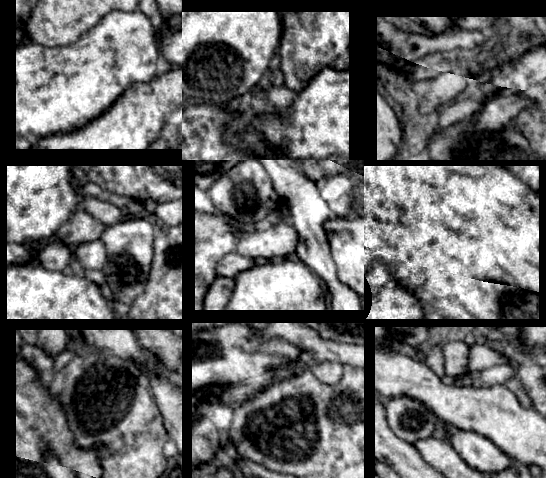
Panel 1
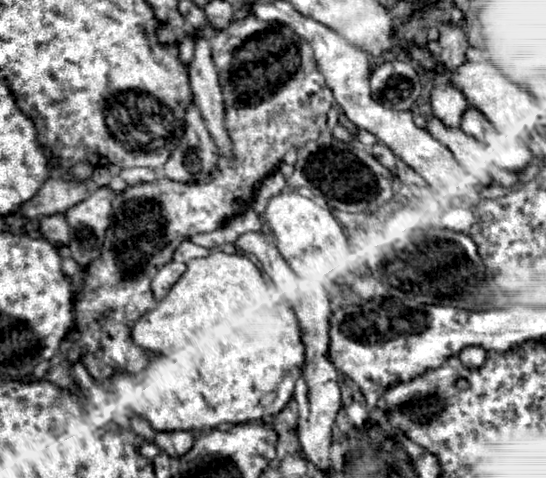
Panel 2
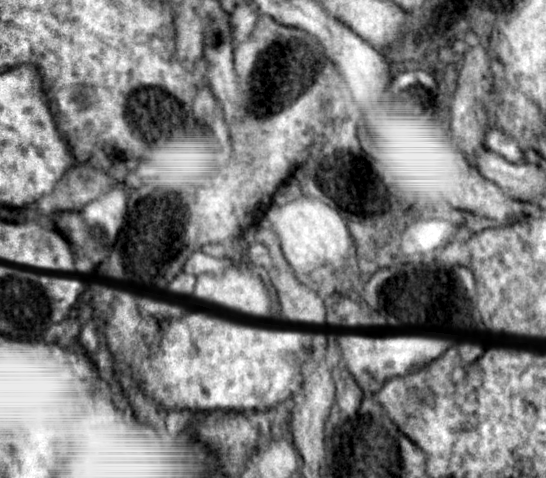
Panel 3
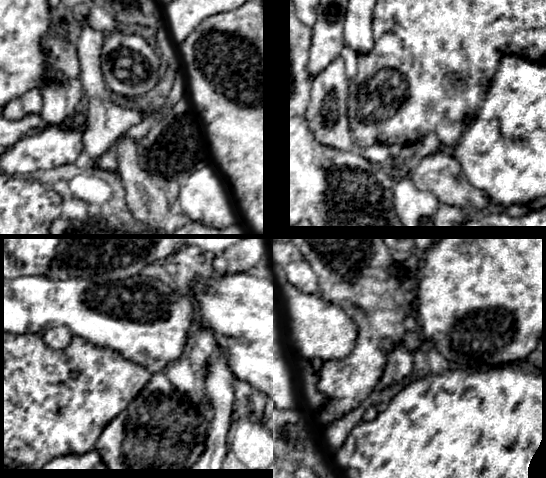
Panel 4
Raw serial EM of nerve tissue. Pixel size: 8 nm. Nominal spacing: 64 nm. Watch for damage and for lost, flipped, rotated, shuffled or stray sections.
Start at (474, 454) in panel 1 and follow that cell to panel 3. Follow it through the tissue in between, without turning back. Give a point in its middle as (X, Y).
(508, 145)

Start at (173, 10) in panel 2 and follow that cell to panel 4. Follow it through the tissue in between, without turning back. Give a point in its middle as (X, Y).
(358, 25)

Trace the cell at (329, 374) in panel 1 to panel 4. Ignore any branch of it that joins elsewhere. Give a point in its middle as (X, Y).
(58, 339)

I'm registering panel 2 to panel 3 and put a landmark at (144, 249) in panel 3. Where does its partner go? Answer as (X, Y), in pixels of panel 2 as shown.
(133, 245)

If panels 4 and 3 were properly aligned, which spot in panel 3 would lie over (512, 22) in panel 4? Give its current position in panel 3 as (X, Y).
(32, 29)

